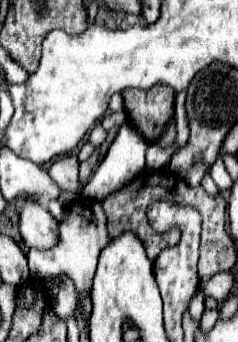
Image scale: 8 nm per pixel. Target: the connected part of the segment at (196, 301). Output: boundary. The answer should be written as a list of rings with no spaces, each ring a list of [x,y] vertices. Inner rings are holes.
[[[197,291],[197,295],[191,299],[191,305],[189,305],[189,313],[195,321],[201,319],[201,313],[203,313],[203,295],[201,291]]]

